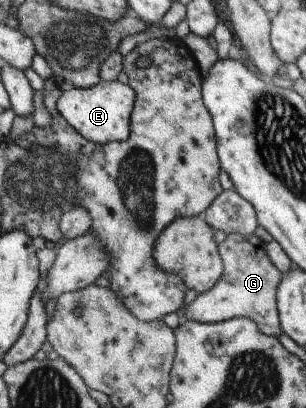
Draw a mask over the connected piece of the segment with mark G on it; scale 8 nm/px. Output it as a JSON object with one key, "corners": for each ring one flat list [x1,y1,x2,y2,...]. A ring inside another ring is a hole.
{"corners":[[226,234,224,240,216,246,222,261,221,275,208,292,197,294,188,306,184,306,182,316,186,321,212,324,231,318,248,318,266,336,277,337,281,333,281,328,275,292,282,273,268,260,264,247,265,243,254,234]]}

